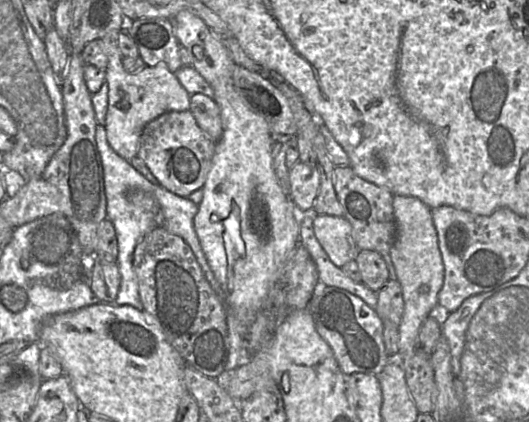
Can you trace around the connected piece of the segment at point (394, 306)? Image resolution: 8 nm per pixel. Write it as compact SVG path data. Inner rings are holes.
M389 279L377 292L377 305L374 309L381 320L399 326L404 312L402 288L398 280Z

